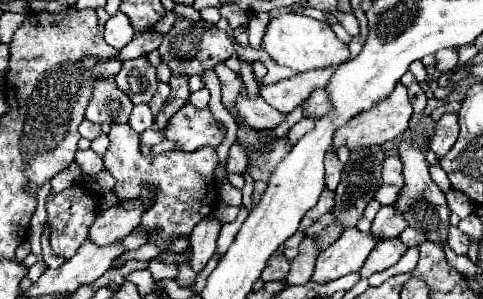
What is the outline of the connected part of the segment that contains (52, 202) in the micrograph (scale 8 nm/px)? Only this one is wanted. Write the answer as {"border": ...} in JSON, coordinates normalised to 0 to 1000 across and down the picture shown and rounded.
{"border":[[[151,612],[126,645],[106,645],[97,659],[97,726],[106,753],[106,833],[135,866],[151,860],[159,833],[168,826],[168,813],[184,793],[184,753],[193,753],[193,726],[201,726],[201,712],[205,712],[205,679],[197,652],[172,612]]]}

